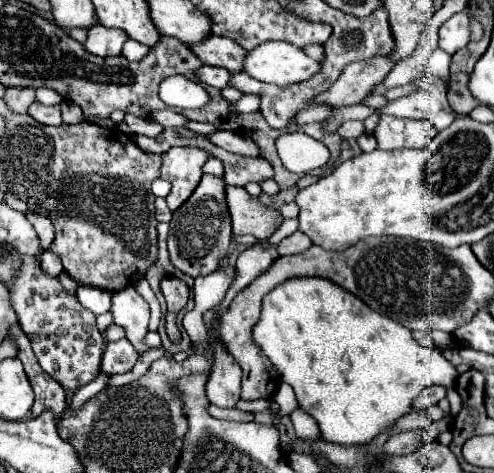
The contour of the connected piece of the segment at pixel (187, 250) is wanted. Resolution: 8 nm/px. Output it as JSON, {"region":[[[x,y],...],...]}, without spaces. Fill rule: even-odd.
{"region":[[[202,176],[196,192],[192,192],[190,200],[182,204],[182,208],[172,212],[170,232],[168,232],[168,252],[170,262],[180,272],[198,278],[202,274],[210,274],[216,270],[220,260],[228,254],[228,246],[232,242],[230,214],[224,198],[224,180],[216,176]]]}

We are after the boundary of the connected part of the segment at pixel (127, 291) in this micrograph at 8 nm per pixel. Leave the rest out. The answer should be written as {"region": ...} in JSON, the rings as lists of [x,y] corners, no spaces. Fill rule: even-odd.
{"region":[[[126,286],[118,292],[112,292],[110,312],[114,316],[114,324],[126,330],[126,338],[134,344],[138,354],[146,352],[148,348],[142,344],[142,336],[148,332],[150,310],[146,300],[138,296],[134,286]]]}

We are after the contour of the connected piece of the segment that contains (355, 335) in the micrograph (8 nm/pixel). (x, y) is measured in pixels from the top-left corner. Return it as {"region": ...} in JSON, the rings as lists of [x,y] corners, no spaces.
{"region":[[[320,276],[286,280],[270,290],[262,300],[262,314],[252,338],[276,366],[282,380],[294,388],[300,408],[318,422],[322,438],[344,446],[368,444],[394,420],[410,412],[410,402],[422,388],[430,384],[452,386],[458,376],[440,350],[420,346],[408,328],[370,310],[362,300],[338,288],[338,284],[330,284],[330,280],[320,280]]]}

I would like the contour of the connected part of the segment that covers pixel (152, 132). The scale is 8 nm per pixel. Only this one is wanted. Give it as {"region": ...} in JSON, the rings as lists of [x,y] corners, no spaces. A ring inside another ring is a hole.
{"region":[[[125,113],[124,121],[130,126],[132,133],[145,135],[148,137],[156,137],[162,133],[162,127],[158,124],[150,124],[147,119],[142,119],[133,114]]]}

